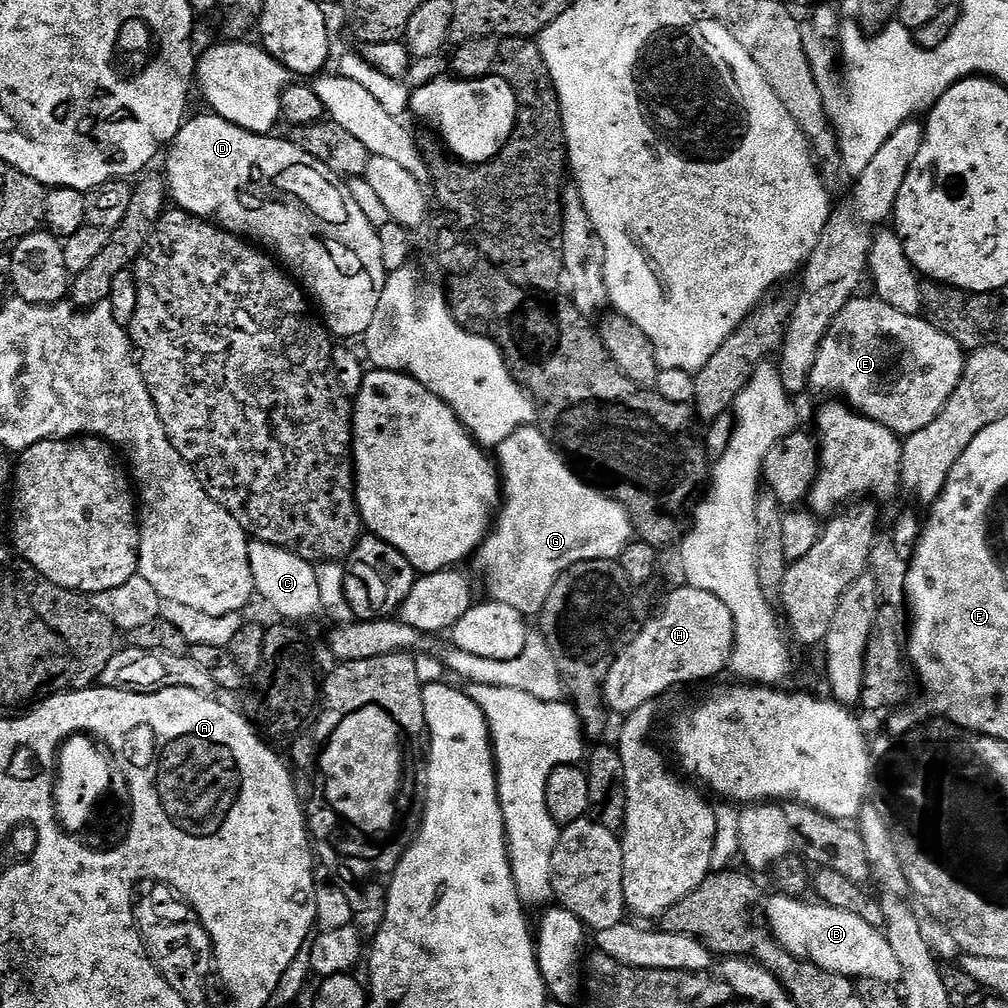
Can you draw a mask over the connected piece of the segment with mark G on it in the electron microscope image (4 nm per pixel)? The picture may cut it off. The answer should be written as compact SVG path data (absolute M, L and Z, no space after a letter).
M539 427L520 428L514 434L510 434L510 438L506 438L506 442L502 442L499 448L495 449L494 460L498 465L502 481L502 503L494 517L494 530L489 531L488 535L484 537L484 541L480 543L479 548L476 549L474 561L476 560L481 574L484 575L484 584L488 587L489 592L487 595L491 599L502 602L506 606L514 606L514 610L518 610L525 618L536 618L543 612L546 606L546 598L550 598L550 590L554 590L554 582L558 582L558 578L567 568L572 568L575 564L581 564L587 560L616 560L622 554L622 550L634 538L632 520L618 500L612 500L605 496L600 489L593 488L591 484L581 480L570 467L569 461L561 455L555 444L546 439Z

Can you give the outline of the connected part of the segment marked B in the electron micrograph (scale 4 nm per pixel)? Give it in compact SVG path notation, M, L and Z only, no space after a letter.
M775 894L763 905L772 937L800 960L808 960L827 972L849 978L874 978L895 985L901 979L900 963L887 935L877 925L866 922L850 910L838 910L808 898Z

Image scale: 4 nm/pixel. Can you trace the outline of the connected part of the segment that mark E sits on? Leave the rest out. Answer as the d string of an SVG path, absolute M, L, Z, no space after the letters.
M879 298L860 299L852 299L834 318L826 338L820 343L818 358L814 358L808 388L824 396L820 398L843 398L861 416L886 426L901 438L918 434L918 430L930 426L930 422L942 414L942 406L946 406L950 394L958 390L964 373L965 349L923 315L904 314Z

